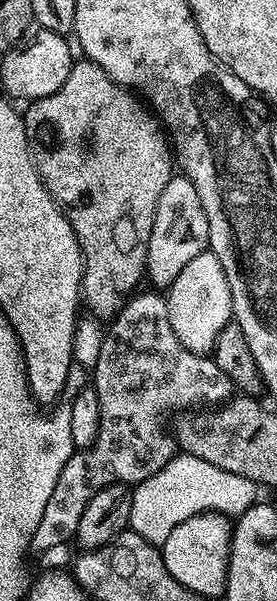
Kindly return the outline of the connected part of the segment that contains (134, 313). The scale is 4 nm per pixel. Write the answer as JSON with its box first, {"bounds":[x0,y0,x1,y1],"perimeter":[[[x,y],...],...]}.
{"bounds":[29,293,235,554],"perimeter":[[[135,293],[126,299],[125,306],[109,319],[105,327],[104,344],[100,344],[100,360],[92,368],[92,385],[100,400],[100,432],[96,432],[96,440],[91,446],[75,449],[74,454],[60,468],[60,477],[56,479],[56,488],[52,488],[52,496],[44,508],[44,516],[40,516],[40,524],[36,532],[32,532],[29,553],[46,554],[65,542],[73,543],[78,537],[80,516],[84,516],[84,508],[100,492],[100,488],[108,488],[108,484],[124,482],[137,484],[148,480],[148,476],[156,476],[179,453],[180,446],[175,435],[170,435],[170,421],[185,410],[214,408],[225,403],[235,393],[234,381],[214,363],[213,357],[197,354],[184,344],[172,332],[172,324],[168,324],[168,308],[165,297],[158,294]]]}

